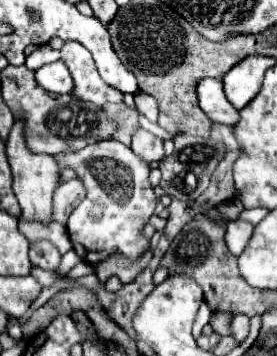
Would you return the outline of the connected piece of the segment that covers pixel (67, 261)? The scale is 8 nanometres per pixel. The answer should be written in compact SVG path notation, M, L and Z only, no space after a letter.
M70 250L68 254L64 254L62 256L62 262L60 262L60 266L56 268L56 274L60 274L60 276L66 276L76 264L80 262L80 256L76 256L76 252L74 250Z

